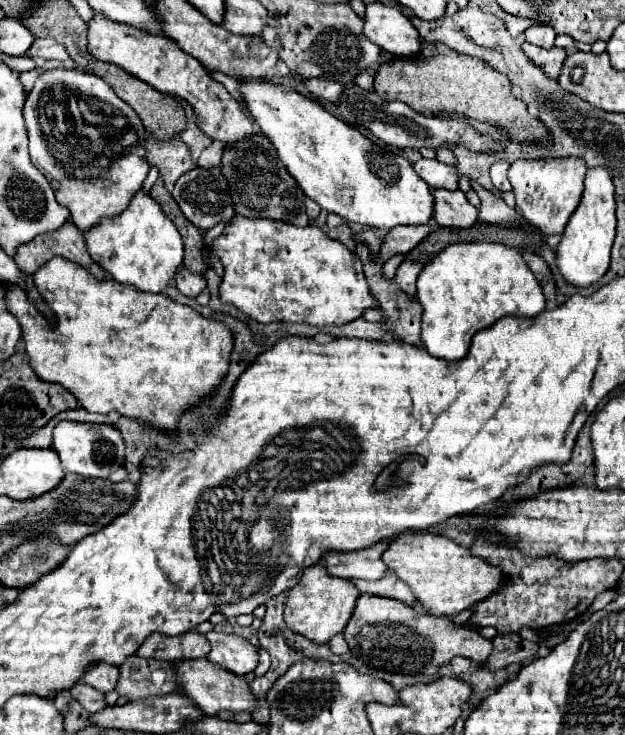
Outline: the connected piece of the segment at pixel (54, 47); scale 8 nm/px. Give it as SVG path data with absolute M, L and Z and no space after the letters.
M35 39L35 43L31 45L31 51L27 51L29 57L41 57L41 59L57 59L57 61L65 61L69 59L67 49L57 43L55 39Z

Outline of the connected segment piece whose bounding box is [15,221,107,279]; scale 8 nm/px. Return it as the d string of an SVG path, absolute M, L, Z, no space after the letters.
M71 221L65 223L59 231L39 235L31 243L19 247L19 255L15 255L15 263L23 273L33 275L39 267L43 267L53 257L69 259L81 265L83 269L87 269L97 279L107 279L107 273L99 269L97 263L91 263L91 257L87 255L83 243L83 233L79 233L79 229Z

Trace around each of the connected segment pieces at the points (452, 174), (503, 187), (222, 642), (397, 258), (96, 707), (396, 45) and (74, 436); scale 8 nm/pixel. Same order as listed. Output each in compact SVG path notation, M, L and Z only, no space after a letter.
M419 159L413 163L417 175L431 187L443 187L449 191L457 189L457 167L447 167L437 159Z
M499 161L495 165L491 165L491 181L493 185L499 189L499 191L511 191L511 183L507 179L507 169L509 169L509 163L507 161Z
M211 631L207 633L207 641L211 643L211 653L207 659L211 663L219 663L235 675L251 673L259 663L259 649L243 637Z
M399 254L393 256L384 264L383 276L385 277L385 279L390 280L394 278L396 270L399 267L399 265L403 262L403 260L404 260L404 255Z
M79 681L69 693L71 693L71 695L81 703L81 707L83 707L85 711L89 711L91 715L93 715L93 713L99 713L99 711L103 711L103 709L107 707L105 695L99 693L99 691L95 691L93 687L87 687L87 685L81 683L81 681Z
M375 1L365 7L363 35L395 57L419 55L421 39L411 21L397 9Z
M61 421L53 431L53 449L57 451L67 473L107 479L111 471L125 463L125 443L121 433L111 425Z

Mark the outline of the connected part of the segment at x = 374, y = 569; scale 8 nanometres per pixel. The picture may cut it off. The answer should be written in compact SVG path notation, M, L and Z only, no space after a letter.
M387 541L377 543L375 547L367 547L363 551L351 553L335 553L323 557L327 571L335 577L345 579L381 579L387 573L387 565L383 563L383 553L387 549Z

